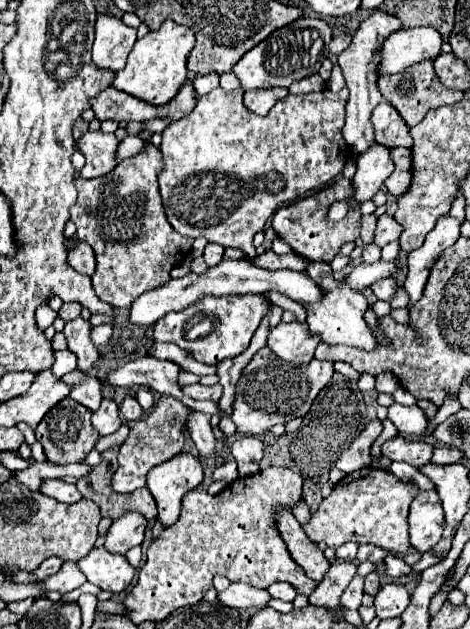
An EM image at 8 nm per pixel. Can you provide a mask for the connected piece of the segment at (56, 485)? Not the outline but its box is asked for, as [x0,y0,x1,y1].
[40,480,82,504]

